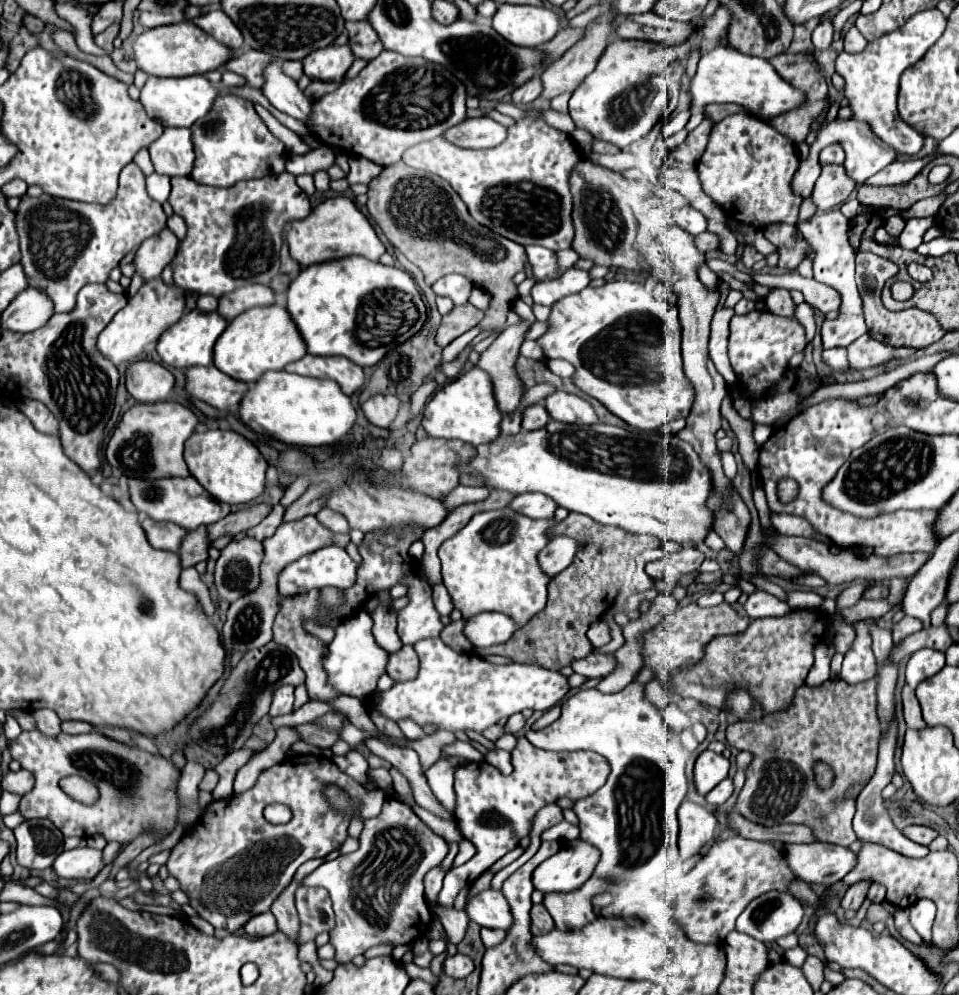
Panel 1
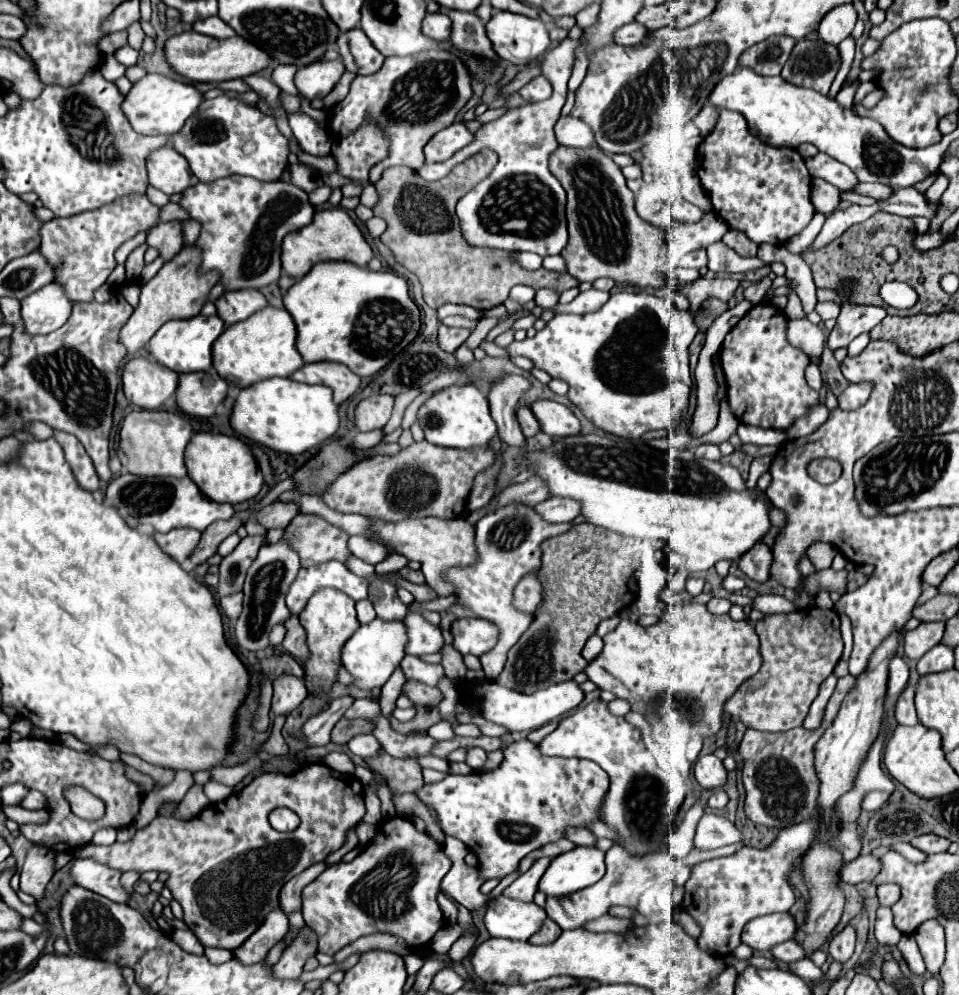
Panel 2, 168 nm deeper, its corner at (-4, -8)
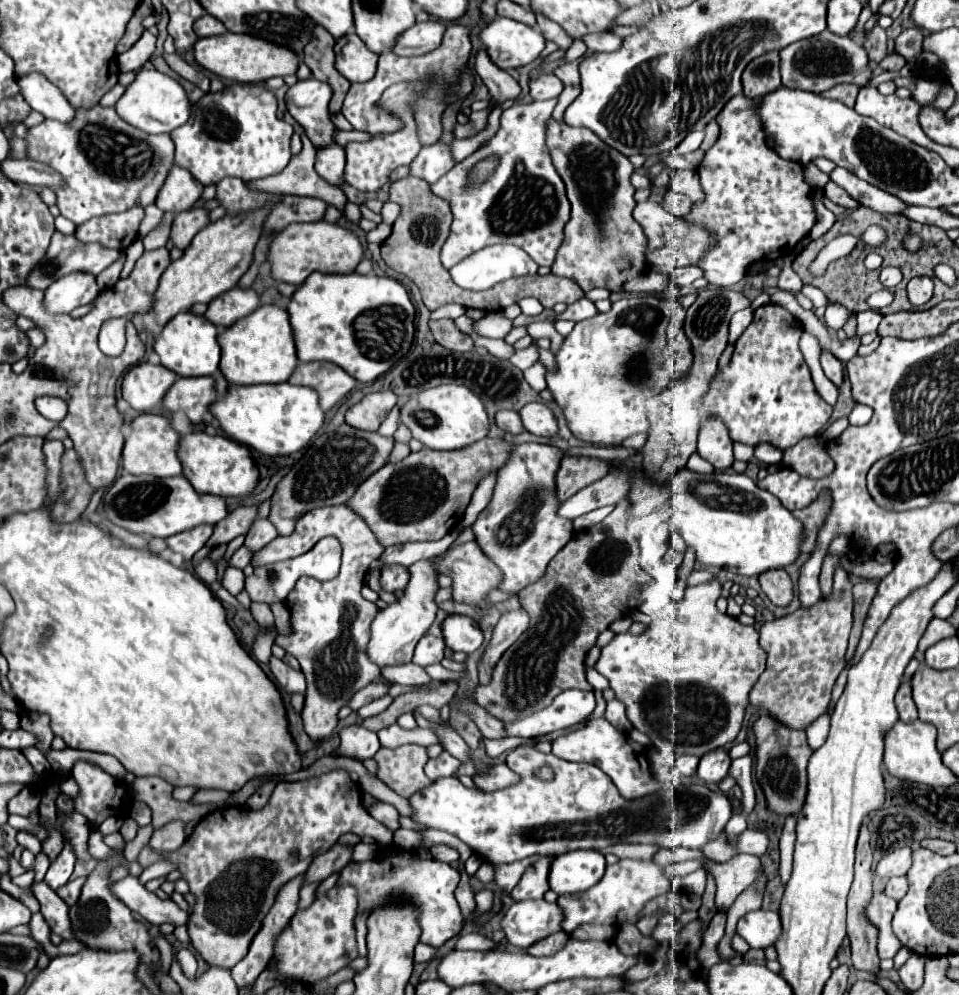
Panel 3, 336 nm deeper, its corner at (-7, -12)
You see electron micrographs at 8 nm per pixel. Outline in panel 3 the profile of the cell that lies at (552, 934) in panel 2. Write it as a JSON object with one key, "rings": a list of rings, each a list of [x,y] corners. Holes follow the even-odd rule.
{"rings":[[[559,931],[559,933],[553,933],[553,935],[549,935],[549,937],[545,937],[545,939],[541,939],[541,941],[537,941],[537,943],[533,943],[529,949],[527,949],[527,953],[531,953],[531,955],[551,955],[551,953],[557,953],[563,945],[565,945],[565,941],[567,941],[567,933],[565,931]]]}

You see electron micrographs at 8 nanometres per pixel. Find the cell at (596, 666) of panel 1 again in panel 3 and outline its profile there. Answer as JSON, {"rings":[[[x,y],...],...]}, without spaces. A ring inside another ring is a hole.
{"rings":[[[715,579],[709,581],[709,583],[697,585],[697,587],[687,587],[685,589],[685,597],[677,603],[677,613],[651,621],[651,625],[641,635],[631,635],[631,633],[619,633],[619,635],[615,635],[611,639],[611,643],[607,643],[601,649],[601,657],[595,663],[595,669],[603,677],[607,677],[609,687],[615,691],[615,697],[627,705],[627,717],[633,723],[633,727],[639,729],[641,733],[645,733],[655,745],[657,745],[657,741],[659,743],[663,743],[663,741],[665,743],[671,743],[677,753],[691,753],[691,755],[699,755],[701,757],[701,755],[705,755],[705,753],[709,753],[709,751],[713,751],[717,747],[723,747],[723,745],[731,743],[737,737],[737,733],[739,733],[739,727],[741,727],[741,721],[743,721],[743,713],[747,709],[749,691],[753,689],[753,685],[757,683],[757,679],[765,671],[765,659],[767,659],[767,655],[759,647],[759,633],[757,633],[757,629],[753,625],[743,625],[735,617],[729,617],[729,615],[723,615],[723,613],[717,611],[715,601],[719,599],[721,590],[721,583],[715,581]]]}

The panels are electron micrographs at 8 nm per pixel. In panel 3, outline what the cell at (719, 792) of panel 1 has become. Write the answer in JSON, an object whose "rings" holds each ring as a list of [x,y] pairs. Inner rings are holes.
{"rings":[[[519,745],[517,749],[509,751],[509,753],[507,753],[507,765],[509,765],[509,769],[511,769],[513,773],[519,775],[519,783],[509,785],[509,787],[499,789],[499,791],[491,791],[491,793],[489,793],[489,791],[483,791],[483,789],[475,789],[475,787],[469,789],[469,787],[465,787],[465,785],[454,776],[441,777],[441,779],[437,779],[437,781],[433,781],[429,787],[421,789],[419,793],[415,793],[415,795],[409,799],[411,809],[413,809],[411,819],[413,819],[415,823],[427,827],[427,829],[441,829],[441,831],[447,831],[447,833],[459,837],[463,843],[469,845],[469,849],[471,849],[475,855],[479,855],[483,861],[487,861],[487,863],[491,863],[491,865],[507,865],[507,863],[525,859],[525,857],[535,855],[535,853],[547,855],[547,857],[557,857],[557,855],[563,855],[563,853],[569,853],[569,851],[575,851],[575,849],[601,849],[601,847],[615,845],[615,843],[661,843],[663,847],[669,847],[669,849],[675,849],[675,847],[679,847],[679,845],[689,847],[689,849],[701,849],[707,841],[715,839],[717,833],[719,833],[721,829],[725,829],[727,821],[731,819],[731,801],[727,799],[727,795],[713,793],[707,785],[687,785],[685,791],[679,793],[679,795],[675,795],[675,791],[665,791],[665,793],[661,793],[661,795],[655,793],[655,797],[645,797],[645,799],[639,799],[639,801],[625,801],[625,799],[619,795],[619,791],[617,791],[617,787],[613,785],[613,781],[609,779],[609,775],[605,775],[599,767],[593,767],[593,765],[589,765],[589,763],[571,763],[571,761],[563,761],[563,759],[555,757],[553,753],[547,753],[547,755],[545,755],[545,753],[539,753],[533,745]],[[541,767],[549,767],[549,769],[553,771],[553,779],[539,779],[537,771],[539,771]]]}

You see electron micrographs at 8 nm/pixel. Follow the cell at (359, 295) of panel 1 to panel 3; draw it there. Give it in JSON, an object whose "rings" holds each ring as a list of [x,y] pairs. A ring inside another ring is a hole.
{"rings":[[[311,273],[307,281],[297,287],[293,293],[287,313],[291,317],[291,327],[293,327],[293,339],[297,347],[297,357],[299,361],[329,361],[351,373],[359,383],[371,383],[383,373],[387,373],[411,347],[413,337],[415,337],[415,309],[409,299],[407,289],[383,275],[359,275],[359,273],[349,273],[349,275],[339,275],[339,273]]]}

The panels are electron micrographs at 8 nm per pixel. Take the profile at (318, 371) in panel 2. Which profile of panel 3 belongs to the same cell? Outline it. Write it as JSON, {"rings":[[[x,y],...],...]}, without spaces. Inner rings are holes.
{"rings":[[[311,361],[299,363],[295,373],[289,379],[291,385],[307,385],[319,393],[321,409],[333,409],[341,399],[345,399],[357,385],[355,377],[351,377],[345,369],[327,361]]]}

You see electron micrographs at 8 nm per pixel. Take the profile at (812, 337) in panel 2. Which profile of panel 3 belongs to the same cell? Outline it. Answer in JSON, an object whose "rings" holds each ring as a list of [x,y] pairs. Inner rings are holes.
{"rings":[[[821,351],[819,361],[821,361],[821,367],[823,367],[825,375],[827,375],[835,385],[841,385],[841,381],[843,381],[843,367],[841,367],[841,361],[839,361],[835,355],[831,355],[829,351]]]}

